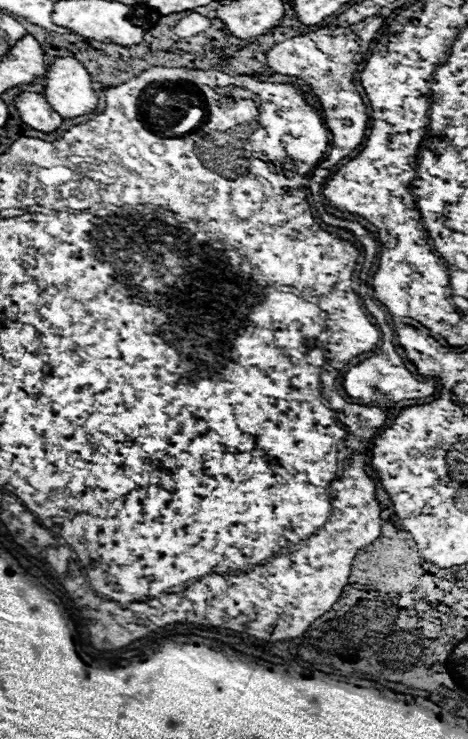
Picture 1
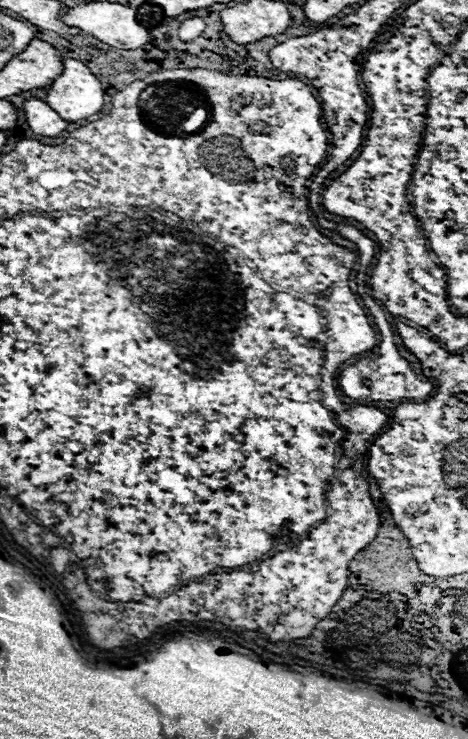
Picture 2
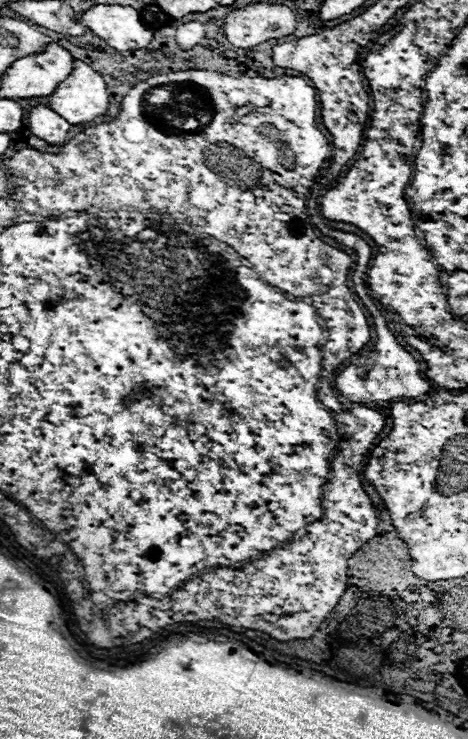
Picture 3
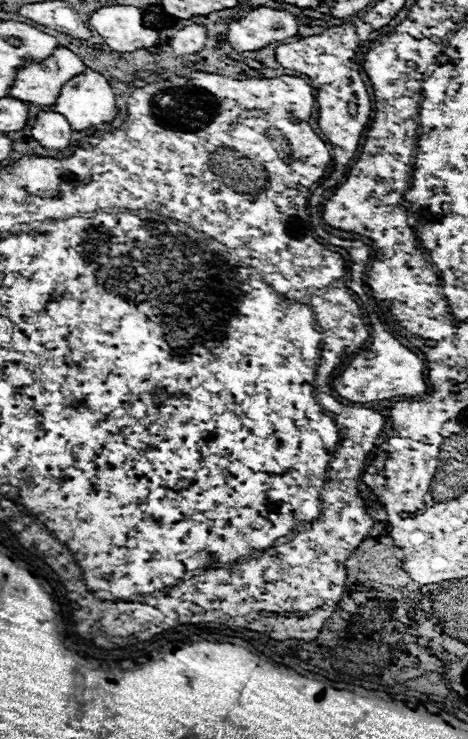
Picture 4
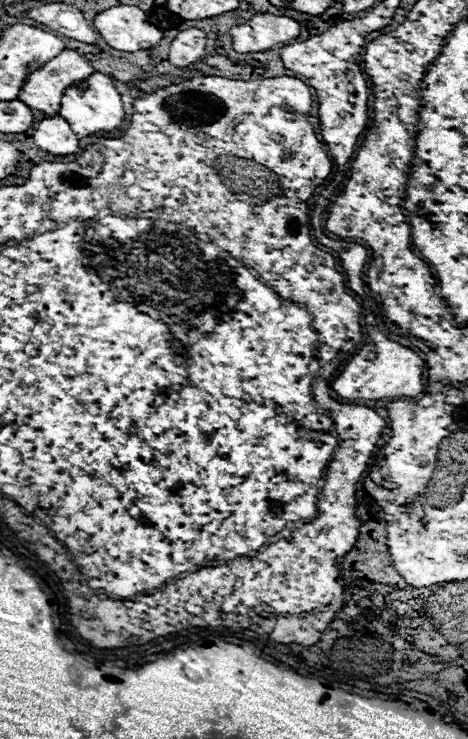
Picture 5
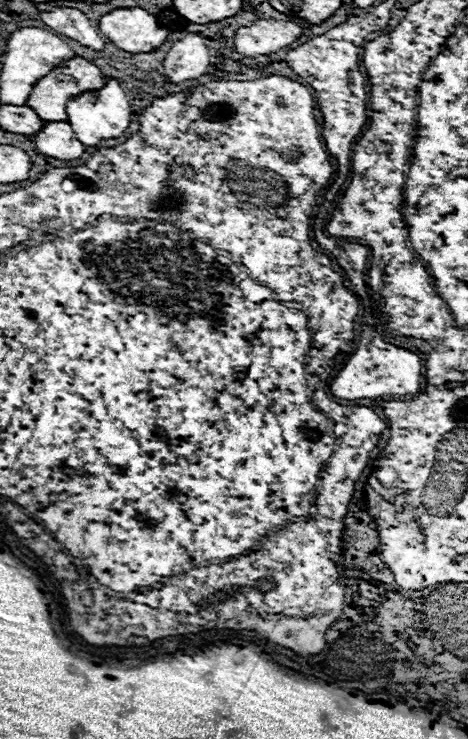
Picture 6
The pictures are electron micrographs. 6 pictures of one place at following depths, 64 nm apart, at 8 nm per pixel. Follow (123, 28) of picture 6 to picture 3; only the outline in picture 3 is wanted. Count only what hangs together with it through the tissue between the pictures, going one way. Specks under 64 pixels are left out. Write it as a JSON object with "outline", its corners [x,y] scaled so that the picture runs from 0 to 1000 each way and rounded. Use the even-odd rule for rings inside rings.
{"outline":[[[209,5],[167,27],[252,70],[312,65],[329,51],[329,46],[299,30],[295,14],[282,8]]]}

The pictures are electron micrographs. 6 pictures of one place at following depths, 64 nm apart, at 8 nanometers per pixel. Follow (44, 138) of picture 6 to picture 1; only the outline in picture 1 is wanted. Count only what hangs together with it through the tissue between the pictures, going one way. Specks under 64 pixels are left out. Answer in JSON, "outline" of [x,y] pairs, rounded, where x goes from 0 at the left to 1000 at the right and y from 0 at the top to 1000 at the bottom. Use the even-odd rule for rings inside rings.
{"outline":[[[51,124],[34,133],[34,146],[43,152],[43,160],[51,168],[60,168],[73,176],[85,176],[94,181],[107,181],[128,173],[132,157],[103,143],[94,130],[73,127],[73,124]]]}

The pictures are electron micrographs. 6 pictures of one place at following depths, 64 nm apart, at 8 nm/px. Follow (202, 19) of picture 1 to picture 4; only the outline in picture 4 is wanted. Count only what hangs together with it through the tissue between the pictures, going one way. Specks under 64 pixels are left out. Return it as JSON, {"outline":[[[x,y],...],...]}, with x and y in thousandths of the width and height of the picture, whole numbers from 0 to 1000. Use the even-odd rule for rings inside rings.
{"outline":[[[423,32],[397,35],[389,41],[376,43],[376,49],[368,51],[368,68],[376,76],[406,76],[419,73],[436,65],[440,60],[440,41],[427,38]]]}

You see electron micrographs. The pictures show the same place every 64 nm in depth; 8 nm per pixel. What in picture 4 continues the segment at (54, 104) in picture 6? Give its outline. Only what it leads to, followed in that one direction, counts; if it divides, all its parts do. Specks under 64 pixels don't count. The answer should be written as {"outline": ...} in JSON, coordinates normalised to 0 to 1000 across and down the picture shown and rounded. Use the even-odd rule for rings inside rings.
{"outline":[[[128,62],[111,78],[98,78],[85,87],[47,89],[34,100],[21,130],[77,143],[115,143],[137,111],[175,100],[179,95],[184,87],[154,68]]]}

